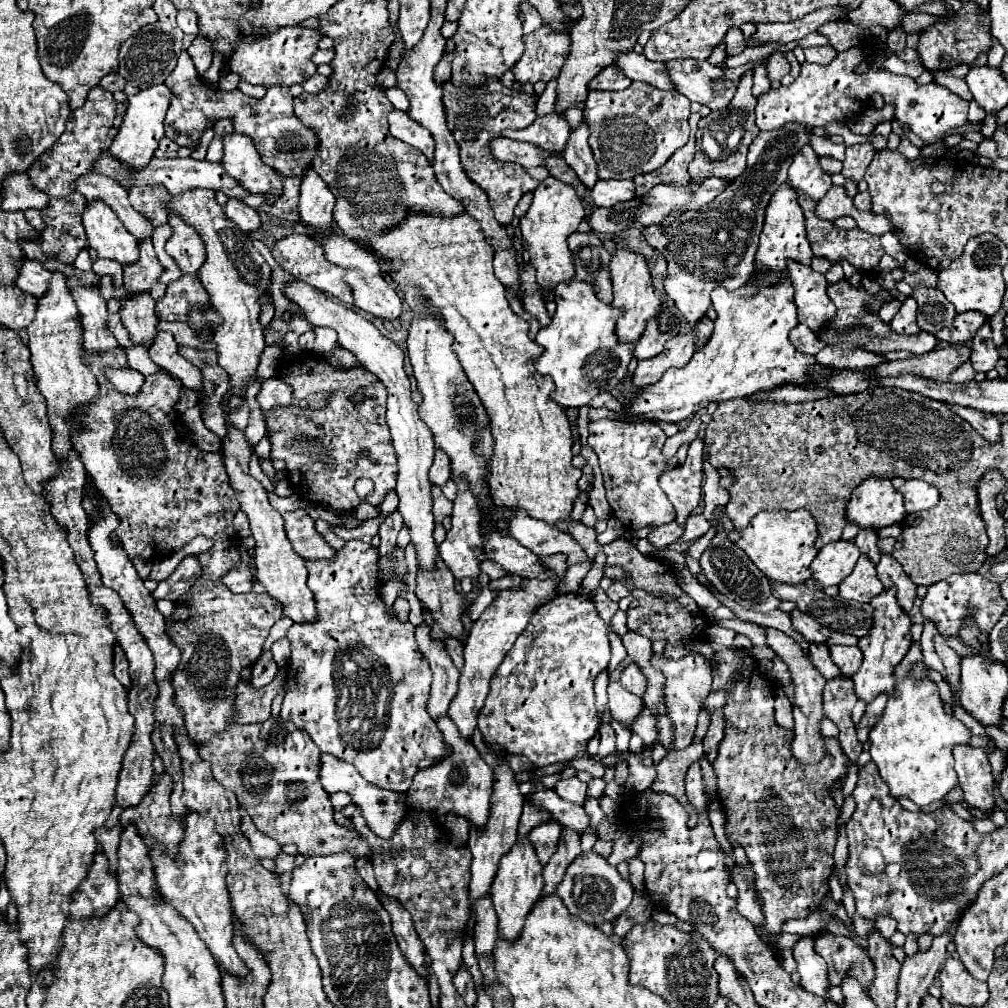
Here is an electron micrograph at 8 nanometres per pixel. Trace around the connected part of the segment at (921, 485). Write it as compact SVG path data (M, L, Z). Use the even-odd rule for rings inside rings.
M919 479L905 481L905 485L899 489L899 493L905 497L905 511L907 513L931 509L939 501L939 491L933 485L919 481Z

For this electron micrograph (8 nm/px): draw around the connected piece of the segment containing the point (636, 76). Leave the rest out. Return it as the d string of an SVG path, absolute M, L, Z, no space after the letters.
M635 51L619 53L619 57L615 59L615 65L633 81L645 81L659 89L673 89L665 63L647 61L643 53L635 53Z

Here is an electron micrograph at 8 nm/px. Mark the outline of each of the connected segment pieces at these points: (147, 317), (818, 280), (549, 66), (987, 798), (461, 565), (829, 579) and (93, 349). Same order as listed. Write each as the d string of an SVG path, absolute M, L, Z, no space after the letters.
M147 293L147 297L123 295L119 303L121 303L119 315L125 329L129 331L131 341L135 341L135 345L143 345L145 349L149 349L159 333L155 321L155 299L151 297L151 293Z
M791 263L789 279L795 287L795 303L799 307L799 321L807 325L811 331L819 331L833 315L835 305L827 297L827 281L825 275L815 273L809 265Z
M543 25L535 33L525 35L523 43L525 51L513 65L515 81L535 83L555 79L569 53L569 35L551 31L547 25Z
M955 745L955 773L959 777L959 785L965 793L965 801L981 811L993 809L993 775L991 765L987 761L987 753L983 749L975 749L971 745Z
M465 481L457 483L459 495L453 501L453 515L451 515L451 531L447 533L445 541L439 545L439 557L443 559L443 563L451 569L451 573L455 575L457 581L469 577L471 581L477 581L481 569L481 561L479 555L483 553L483 535L481 535L481 513L479 513L479 505L477 499L471 495L471 491L467 489Z
M839 539L823 545L811 563L817 585L821 585L823 589L829 585L839 585L853 571L859 555L861 551L857 549L855 541Z
M67 277L69 289L73 291L77 309L81 313L81 323L85 329L85 351L87 353L103 353L103 351L111 351L115 347L119 347L117 339L113 337L113 333L107 329L107 305L105 299L101 299L99 291L81 285L77 279Z

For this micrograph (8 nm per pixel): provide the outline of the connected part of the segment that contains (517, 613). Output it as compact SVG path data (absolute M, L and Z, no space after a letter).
M561 553L551 555L551 557L541 557L541 565L543 565L543 569L553 573L553 577L549 577L545 581L523 579L519 589L499 591L497 597L493 599L493 603L473 623L473 629L467 637L465 651L463 651L465 665L463 665L463 671L459 677L459 693L455 695L455 699L451 701L451 707L447 711L447 715L459 727L461 735L467 739L471 739L473 729L477 727L477 713L481 711L481 707L485 703L485 697L489 693L489 679L495 673L495 669L499 667L499 661L503 661L505 653L513 647L519 633L527 627L531 613L535 613L535 609L539 609L539 605L545 605L547 601L551 601L551 597L557 597L557 587L565 579L565 573L569 567L567 557L563 557Z

